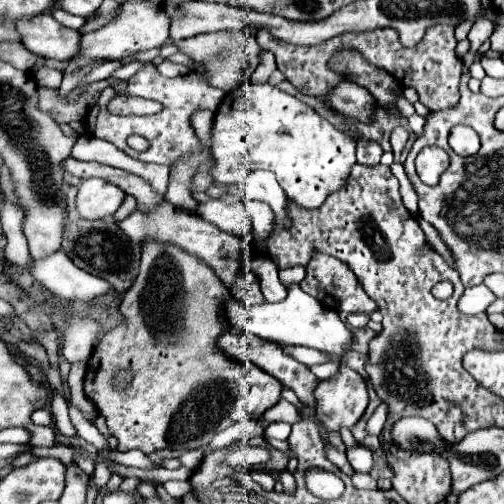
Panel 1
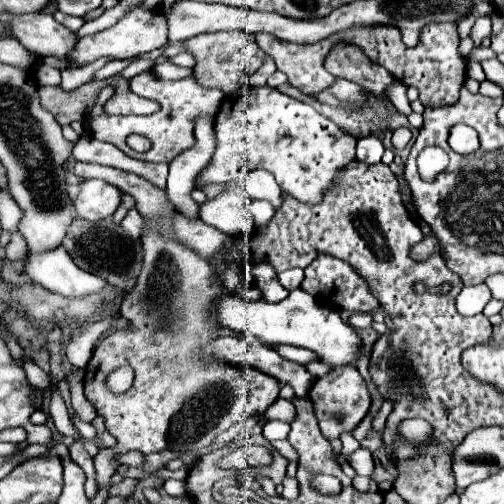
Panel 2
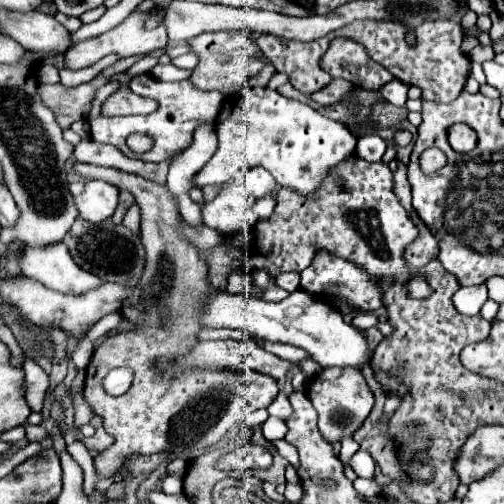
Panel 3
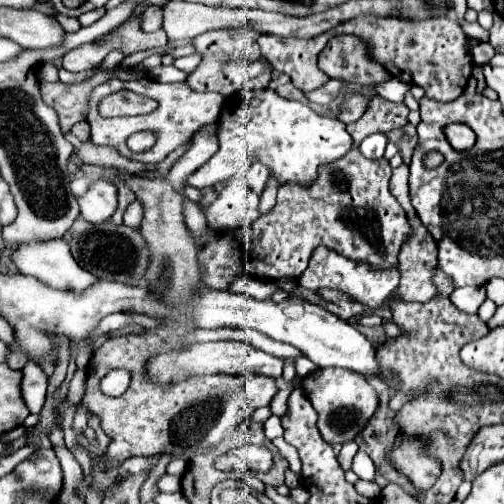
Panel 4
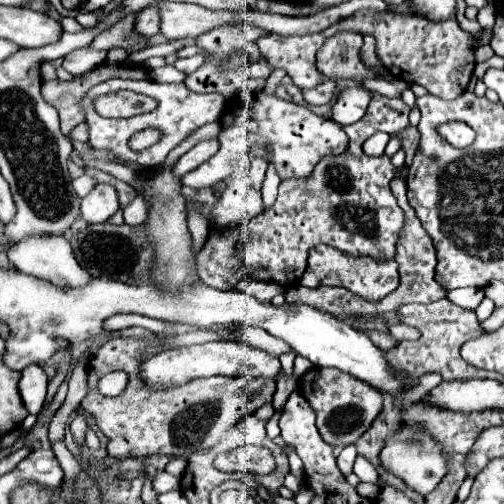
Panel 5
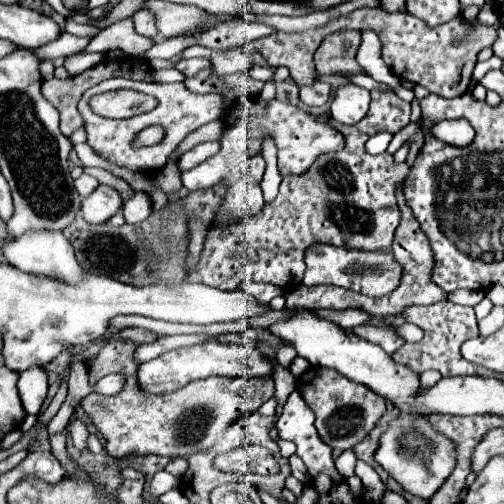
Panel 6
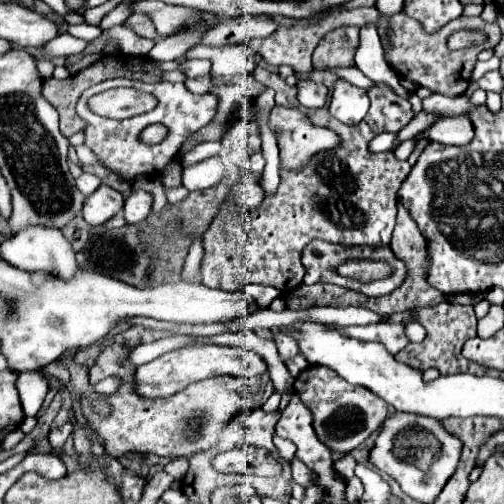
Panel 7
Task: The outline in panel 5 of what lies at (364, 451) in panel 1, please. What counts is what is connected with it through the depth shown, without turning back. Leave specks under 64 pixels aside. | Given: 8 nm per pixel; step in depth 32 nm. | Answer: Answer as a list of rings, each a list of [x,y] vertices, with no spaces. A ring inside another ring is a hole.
[[[362,456],[356,458],[356,462],[354,462],[354,474],[356,474],[362,482],[376,484],[378,490],[382,490],[380,482],[378,482],[378,472],[376,472],[376,468],[374,468],[366,458],[362,458]]]

